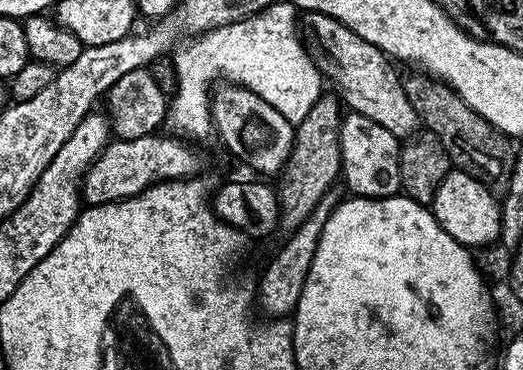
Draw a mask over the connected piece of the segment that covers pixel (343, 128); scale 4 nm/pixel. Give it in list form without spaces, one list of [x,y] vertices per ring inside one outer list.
[[[345,113],[340,120],[340,172],[342,182],[348,185],[347,193],[357,198],[393,198],[401,193],[400,188],[400,148],[401,139],[395,138],[382,124],[374,124],[367,116]]]

